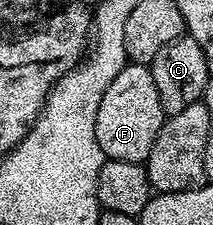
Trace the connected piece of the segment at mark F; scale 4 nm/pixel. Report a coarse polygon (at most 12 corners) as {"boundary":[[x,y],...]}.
{"boundary":[[128,64],[96,112],[109,160],[145,163],[167,117],[149,65]]}

